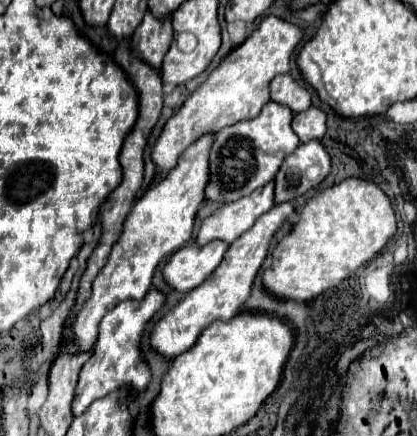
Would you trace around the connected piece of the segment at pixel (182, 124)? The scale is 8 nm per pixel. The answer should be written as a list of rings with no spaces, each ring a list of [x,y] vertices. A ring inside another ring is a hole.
[[[265,17],[259,27],[235,47],[219,67],[203,81],[193,95],[183,103],[183,107],[171,115],[151,149],[151,159],[157,167],[157,177],[163,179],[175,165],[179,155],[207,133],[217,133],[223,127],[229,127],[243,119],[253,119],[259,115],[261,107],[269,103],[269,83],[275,75],[289,71],[289,59],[301,41],[303,31],[279,17]]]

